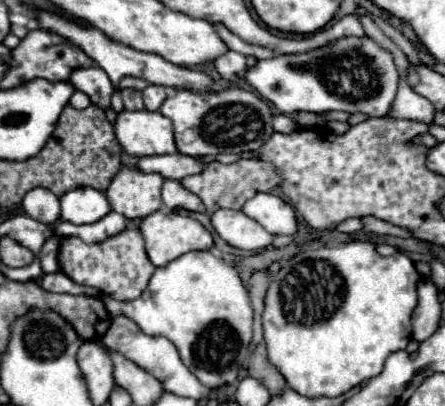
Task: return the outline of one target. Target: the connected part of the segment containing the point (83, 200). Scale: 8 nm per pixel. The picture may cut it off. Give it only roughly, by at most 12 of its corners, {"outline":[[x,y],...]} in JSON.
{"outline":[[78,187],[60,197],[62,219],[94,223],[110,213],[104,193]]}

